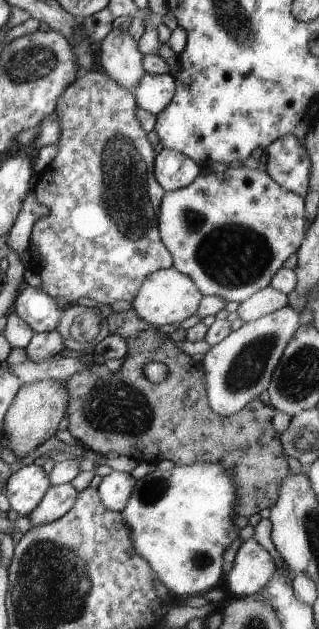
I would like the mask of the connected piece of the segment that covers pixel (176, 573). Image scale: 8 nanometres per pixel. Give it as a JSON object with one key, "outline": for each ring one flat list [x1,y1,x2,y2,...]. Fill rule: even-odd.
{"outline":[[194,463,164,471,156,469,136,479,128,503,118,515,128,529,134,553,138,553,148,563,157,581,164,584,168,593,177,598,184,595,191,597,215,588,222,575,222,553,237,538,235,533,238,529,231,525,234,499,234,477,230,469,226,471,218,463]]}

